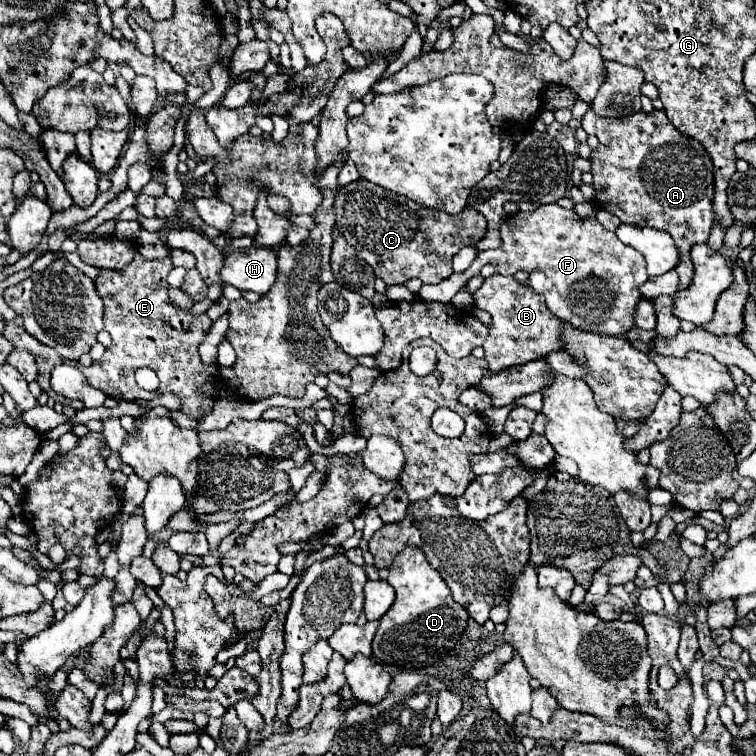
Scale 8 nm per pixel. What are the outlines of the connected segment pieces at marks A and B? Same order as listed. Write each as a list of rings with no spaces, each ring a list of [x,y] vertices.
[[[589,109],[581,125],[599,139],[599,147],[589,157],[595,205],[617,215],[623,223],[667,231],[679,251],[679,265],[675,267],[681,279],[679,289],[685,289],[693,279],[689,249],[695,243],[707,243],[713,225],[713,165],[703,145],[677,133],[667,115],[657,109],[619,119],[603,119]]]
[[[495,273],[483,279],[483,285],[473,293],[473,299],[477,309],[487,311],[491,315],[489,337],[483,343],[489,371],[499,373],[501,369],[543,359],[545,355],[563,349],[559,319],[547,309],[543,295],[535,293],[527,285],[517,283],[515,277],[505,277]]]

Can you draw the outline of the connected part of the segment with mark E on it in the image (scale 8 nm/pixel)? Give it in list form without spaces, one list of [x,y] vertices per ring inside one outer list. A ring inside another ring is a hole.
[[[137,253],[133,265],[125,269],[125,273],[101,271],[95,281],[97,293],[103,299],[105,315],[105,331],[111,335],[113,345],[105,351],[99,361],[93,361],[91,367],[83,367],[73,361],[73,365],[85,375],[91,387],[101,389],[105,395],[117,401],[139,401],[153,399],[165,391],[175,393],[181,399],[181,411],[193,415],[201,421],[201,417],[213,411],[213,405],[203,407],[203,385],[211,383],[215,391],[215,383],[219,381],[219,367],[203,365],[199,357],[199,345],[205,335],[213,327],[213,321],[203,315],[191,315],[185,311],[177,311],[167,297],[167,275],[173,269],[169,259],[165,261],[149,261]],[[139,367],[151,367],[159,377],[159,387],[155,393],[143,391],[135,383],[135,371]]]

